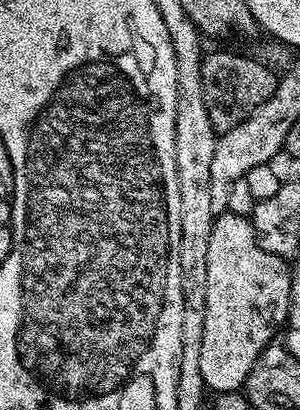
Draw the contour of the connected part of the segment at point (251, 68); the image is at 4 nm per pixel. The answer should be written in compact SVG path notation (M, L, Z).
M207 51L202 57L202 93L215 133L232 130L232 126L244 122L252 110L264 106L264 102L272 98L278 82L279 77L274 76L273 70L256 60L232 52Z

